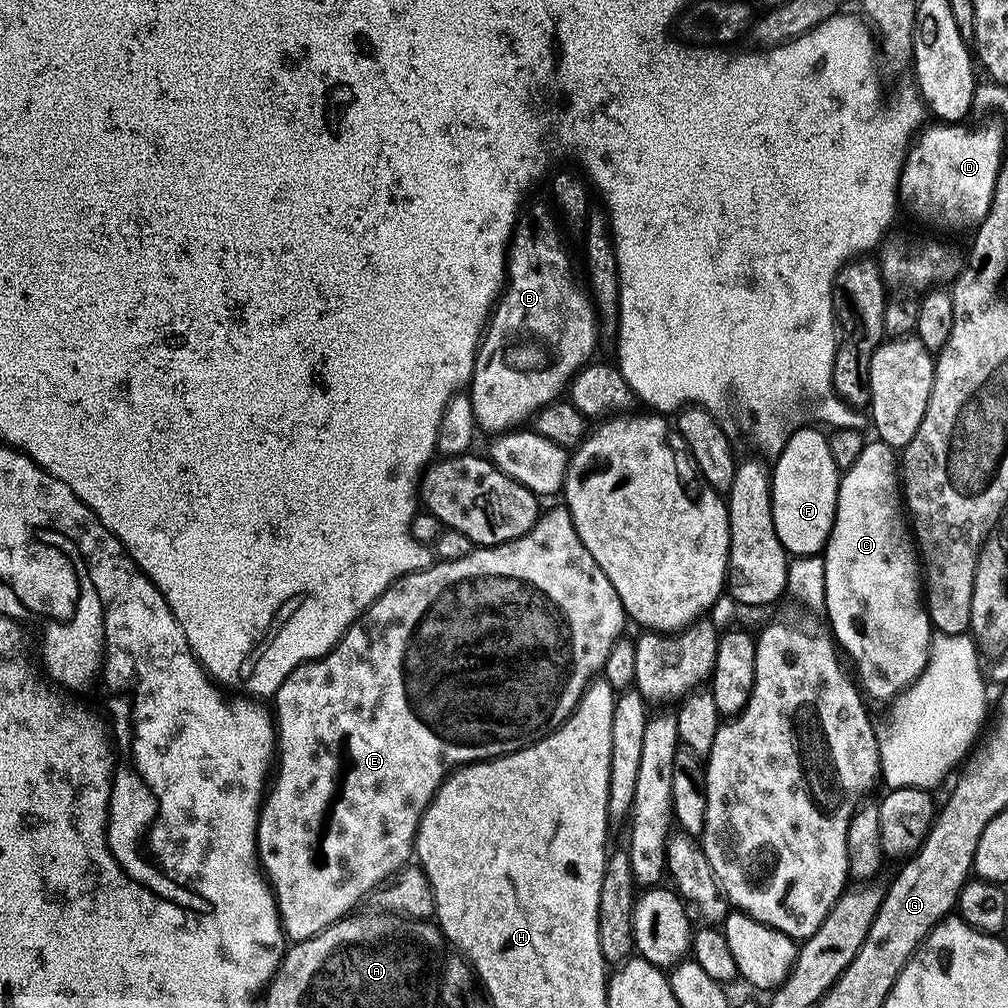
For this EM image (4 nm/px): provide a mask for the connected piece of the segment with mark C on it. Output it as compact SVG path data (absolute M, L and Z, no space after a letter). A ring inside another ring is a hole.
M878 438L873 439L873 444L872 441L865 443L854 466L843 469L834 526L822 555L826 578L823 611L828 612L828 620L832 623L831 635L843 655L852 659L856 667L854 676L861 693L869 701L891 701L900 693L907 692L924 672L934 629L922 599L922 565L902 503L898 456L891 446Z

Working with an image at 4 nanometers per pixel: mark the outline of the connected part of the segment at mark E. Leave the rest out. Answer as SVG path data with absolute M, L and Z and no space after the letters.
M559 507L552 508L549 512L547 509L539 517L534 527L517 540L496 547L477 547L470 554L466 554L466 558L442 560L433 563L430 568L423 568L420 572L409 572L402 579L396 580L344 631L343 638L327 654L321 656L319 660L308 660L305 664L298 665L286 678L286 682L282 682L282 686L276 691L274 723L276 726L276 756L278 759L274 764L274 775L271 777L266 799L260 805L260 821L256 827L256 855L260 857L260 867L268 883L272 885L276 908L280 912L280 926L284 929L284 935L289 941L309 940L312 936L317 936L322 930L329 928L335 920L344 919L355 909L352 907L364 895L365 899L369 893L379 888L391 876L396 875L405 864L413 859L416 831L420 825L422 814L428 809L428 803L434 798L434 794L440 789L440 785L444 783L445 776L453 771L454 766L474 764L478 760L493 760L495 756L505 756L511 752L516 752L519 748L528 748L536 740L550 735L555 728L566 722L568 715L575 712L578 702L584 697L584 691L587 690L588 685L603 673L604 663L606 658L610 658L610 650L614 646L614 642L625 635L626 613L622 602L618 598L618 590L614 590L614 586L610 586L610 578L606 578L606 574L602 574L598 562L594 562L594 558L590 558L590 550L586 550L586 546L582 546L582 538L578 538L578 534L574 530L574 522L570 518L567 507Z

